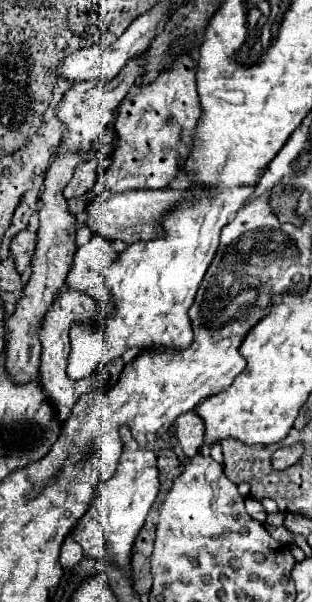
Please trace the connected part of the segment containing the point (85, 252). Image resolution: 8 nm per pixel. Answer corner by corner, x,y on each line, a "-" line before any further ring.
94,234
88,244
76,250
74,262
70,266
70,274
66,278
66,284
70,288
78,288
90,294
102,306
102,314
110,312
112,308
110,290
106,288
106,282
104,282
104,270
116,258
118,258
118,250
114,242

